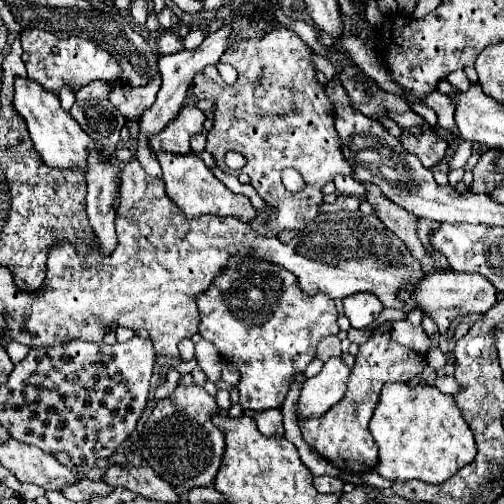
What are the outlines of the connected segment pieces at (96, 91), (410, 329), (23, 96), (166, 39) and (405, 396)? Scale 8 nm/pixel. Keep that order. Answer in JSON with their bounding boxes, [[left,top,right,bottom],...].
[[76,80,112,100],[390,320,430,354],[14,78,98,172],[158,32,184,54],[370,384,476,484]]

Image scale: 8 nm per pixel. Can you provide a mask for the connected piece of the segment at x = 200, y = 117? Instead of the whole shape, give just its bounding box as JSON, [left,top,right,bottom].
[150,106,204,156]

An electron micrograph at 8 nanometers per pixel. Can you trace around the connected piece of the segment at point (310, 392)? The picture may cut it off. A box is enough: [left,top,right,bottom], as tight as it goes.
[296,358,350,418]

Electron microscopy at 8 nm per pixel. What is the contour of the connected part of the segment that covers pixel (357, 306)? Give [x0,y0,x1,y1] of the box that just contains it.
[344,294,382,328]

